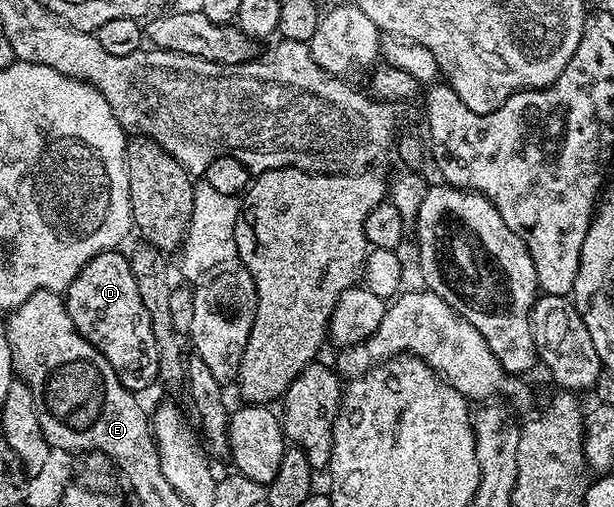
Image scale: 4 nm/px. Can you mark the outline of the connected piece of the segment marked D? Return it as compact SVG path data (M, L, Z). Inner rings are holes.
M121 250L102 251L72 281L72 285L66 288L64 298L68 317L76 325L76 329L88 340L116 369L116 377L129 391L142 393L142 390L158 379L158 350L156 349L156 333L152 333L152 321L148 317L148 309L144 309L144 300L140 297L140 289L136 289L136 277L130 268L129 258L121 255Z

